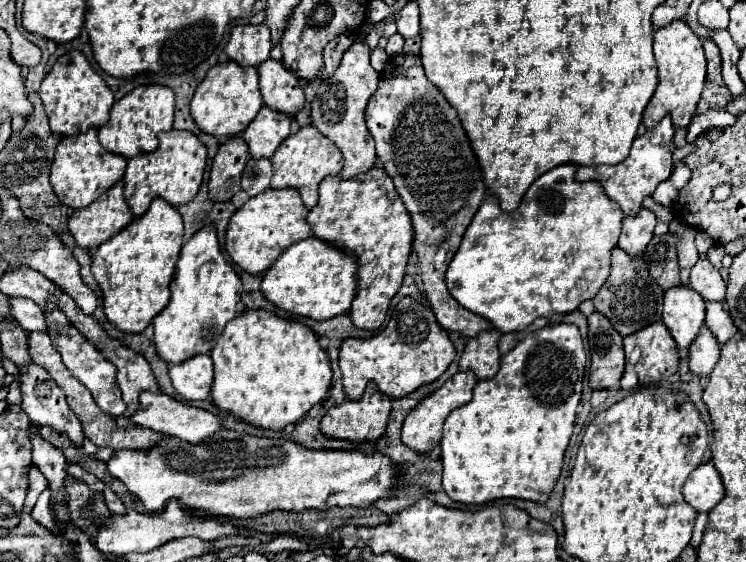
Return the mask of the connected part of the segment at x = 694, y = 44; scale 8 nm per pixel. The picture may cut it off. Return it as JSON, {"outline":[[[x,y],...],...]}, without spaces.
{"outline":[[[678,20],[654,32],[654,56],[658,62],[660,84],[644,110],[642,122],[648,130],[652,130],[664,116],[670,116],[674,129],[688,128],[696,112],[700,94],[704,90],[706,78],[706,58],[702,50],[702,40],[690,30],[690,26],[684,20]]]}

